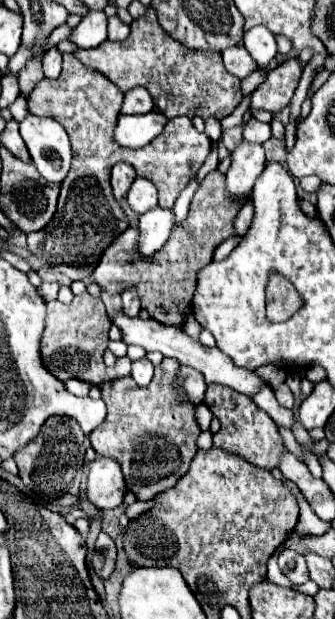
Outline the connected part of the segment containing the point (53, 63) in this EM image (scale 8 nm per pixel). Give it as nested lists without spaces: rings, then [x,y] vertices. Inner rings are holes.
[[[52,46],[44,54],[42,62],[44,62],[44,74],[46,74],[46,78],[58,78],[60,76],[60,72],[62,72],[62,52],[56,46]]]

